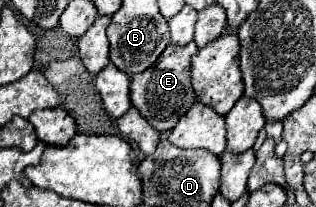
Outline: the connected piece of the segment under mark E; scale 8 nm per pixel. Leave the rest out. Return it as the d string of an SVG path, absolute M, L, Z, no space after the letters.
M189 42L185 46L169 44L161 52L159 60L151 68L147 68L147 72L141 72L131 78L131 104L159 132L171 130L179 122L183 112L187 112L187 108L197 100L195 88L191 84L191 58L197 50L199 48L195 42Z

